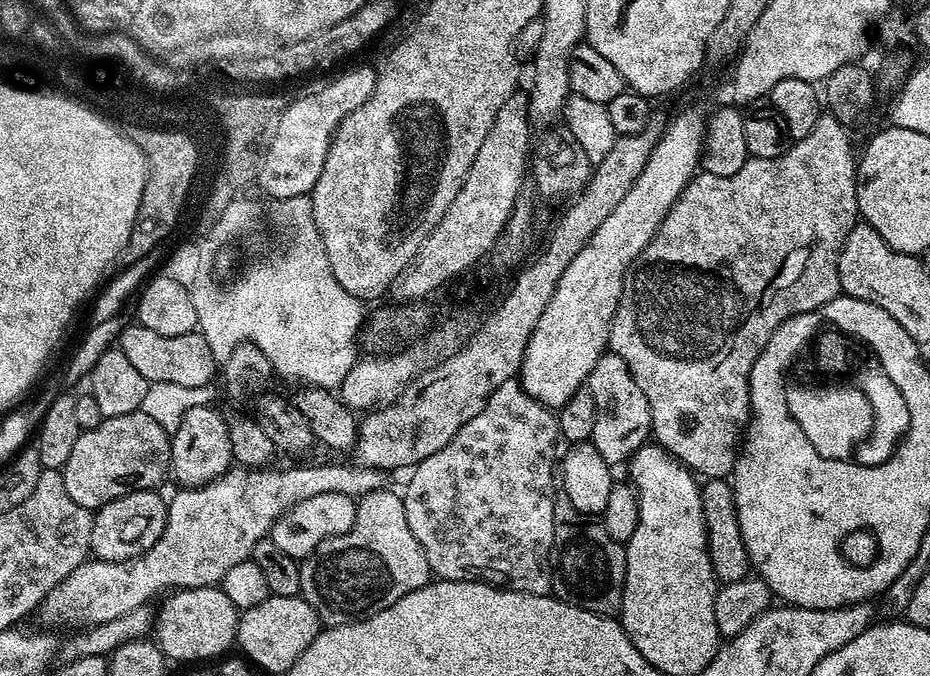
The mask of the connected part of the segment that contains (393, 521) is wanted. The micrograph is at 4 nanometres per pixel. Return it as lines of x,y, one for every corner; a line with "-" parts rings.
389,490
368,492
359,497
356,505
354,526
346,534
331,536
315,548
309,556
299,561
300,595
320,615
325,625
353,624
355,620
365,620
386,606
394,606
398,598
418,590
430,583
432,568
426,562
426,554
410,531
410,522
406,522
404,502
399,495

